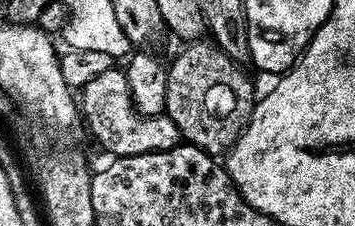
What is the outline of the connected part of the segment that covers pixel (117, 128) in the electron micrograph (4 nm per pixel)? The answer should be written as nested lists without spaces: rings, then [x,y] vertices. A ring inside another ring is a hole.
[[[113,65],[105,73],[93,77],[77,95],[77,106],[82,122],[87,122],[91,135],[108,151],[108,156],[148,155],[154,151],[168,151],[180,146],[181,136],[177,125],[165,113],[162,115],[143,115],[133,105],[129,93],[126,70]]]

